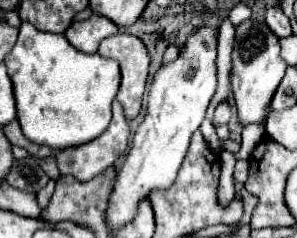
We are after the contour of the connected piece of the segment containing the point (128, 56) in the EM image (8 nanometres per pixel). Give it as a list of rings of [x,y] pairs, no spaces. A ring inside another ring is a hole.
[[[117,33],[101,41],[99,51],[101,57],[115,59],[121,67],[121,87],[117,93],[117,101],[123,105],[123,113],[127,119],[135,119],[141,111],[143,91],[149,73],[149,51],[143,41],[135,35]]]

